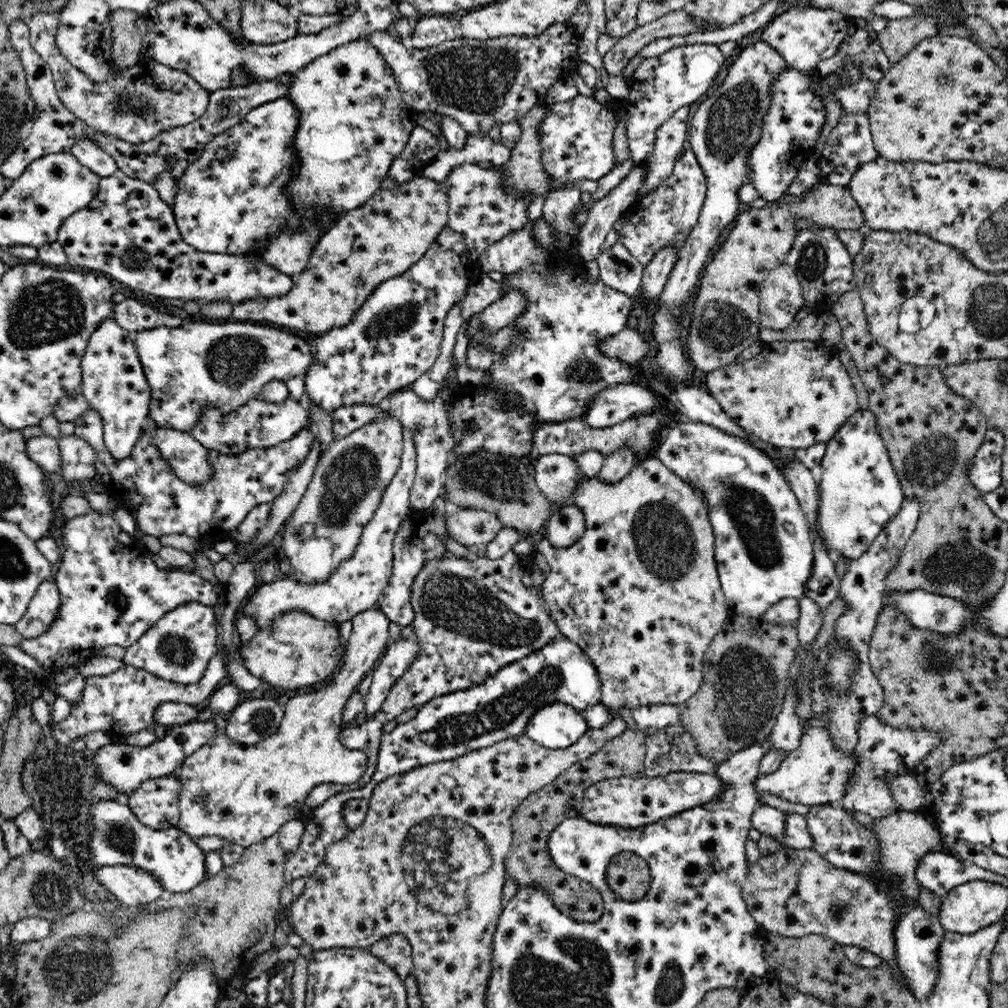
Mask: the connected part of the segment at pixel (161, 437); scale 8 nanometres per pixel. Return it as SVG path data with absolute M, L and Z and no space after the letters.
M157 426L152 436L153 445L182 482L206 484L212 478L208 449L190 433Z

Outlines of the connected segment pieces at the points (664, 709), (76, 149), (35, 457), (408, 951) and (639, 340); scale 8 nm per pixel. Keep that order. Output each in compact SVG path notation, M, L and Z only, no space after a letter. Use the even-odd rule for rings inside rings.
M651 704L650 706L638 706L631 709L632 718L637 724L637 728L653 736L668 725L679 724L678 705Z
M78 138L70 148L70 153L101 178L119 173L114 157L89 138Z
M40 435L26 440L26 453L30 459L40 465L46 472L57 472L62 466L62 455L58 439L49 435Z
M390 934L367 949L370 954L392 966L403 983L408 978L408 974L414 971L411 944L403 934Z
M632 324L617 332L614 336L605 338L599 348L602 354L608 355L612 359L636 363L636 361L650 356L648 346L648 342L644 340L642 334Z

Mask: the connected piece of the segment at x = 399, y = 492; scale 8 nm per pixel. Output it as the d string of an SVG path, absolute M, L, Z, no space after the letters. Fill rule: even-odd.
M403 428L402 431L404 431L404 446L400 466L386 487L374 516L362 531L360 544L354 550L354 556L342 562L325 583L301 584L290 579L269 584L262 583L241 608L239 615L254 619L259 630L270 627L271 623L283 613L293 611L302 611L318 620L336 623L339 626L341 623L351 622L356 614L375 607L378 597L386 589L392 577L394 536L404 518L412 510L409 498L417 467L416 449L413 432L409 428Z

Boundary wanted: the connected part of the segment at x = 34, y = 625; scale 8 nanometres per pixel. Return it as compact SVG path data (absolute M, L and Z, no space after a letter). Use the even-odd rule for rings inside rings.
M55 582L42 584L30 600L26 615L15 628L23 638L38 638L46 633L59 614L60 592Z

